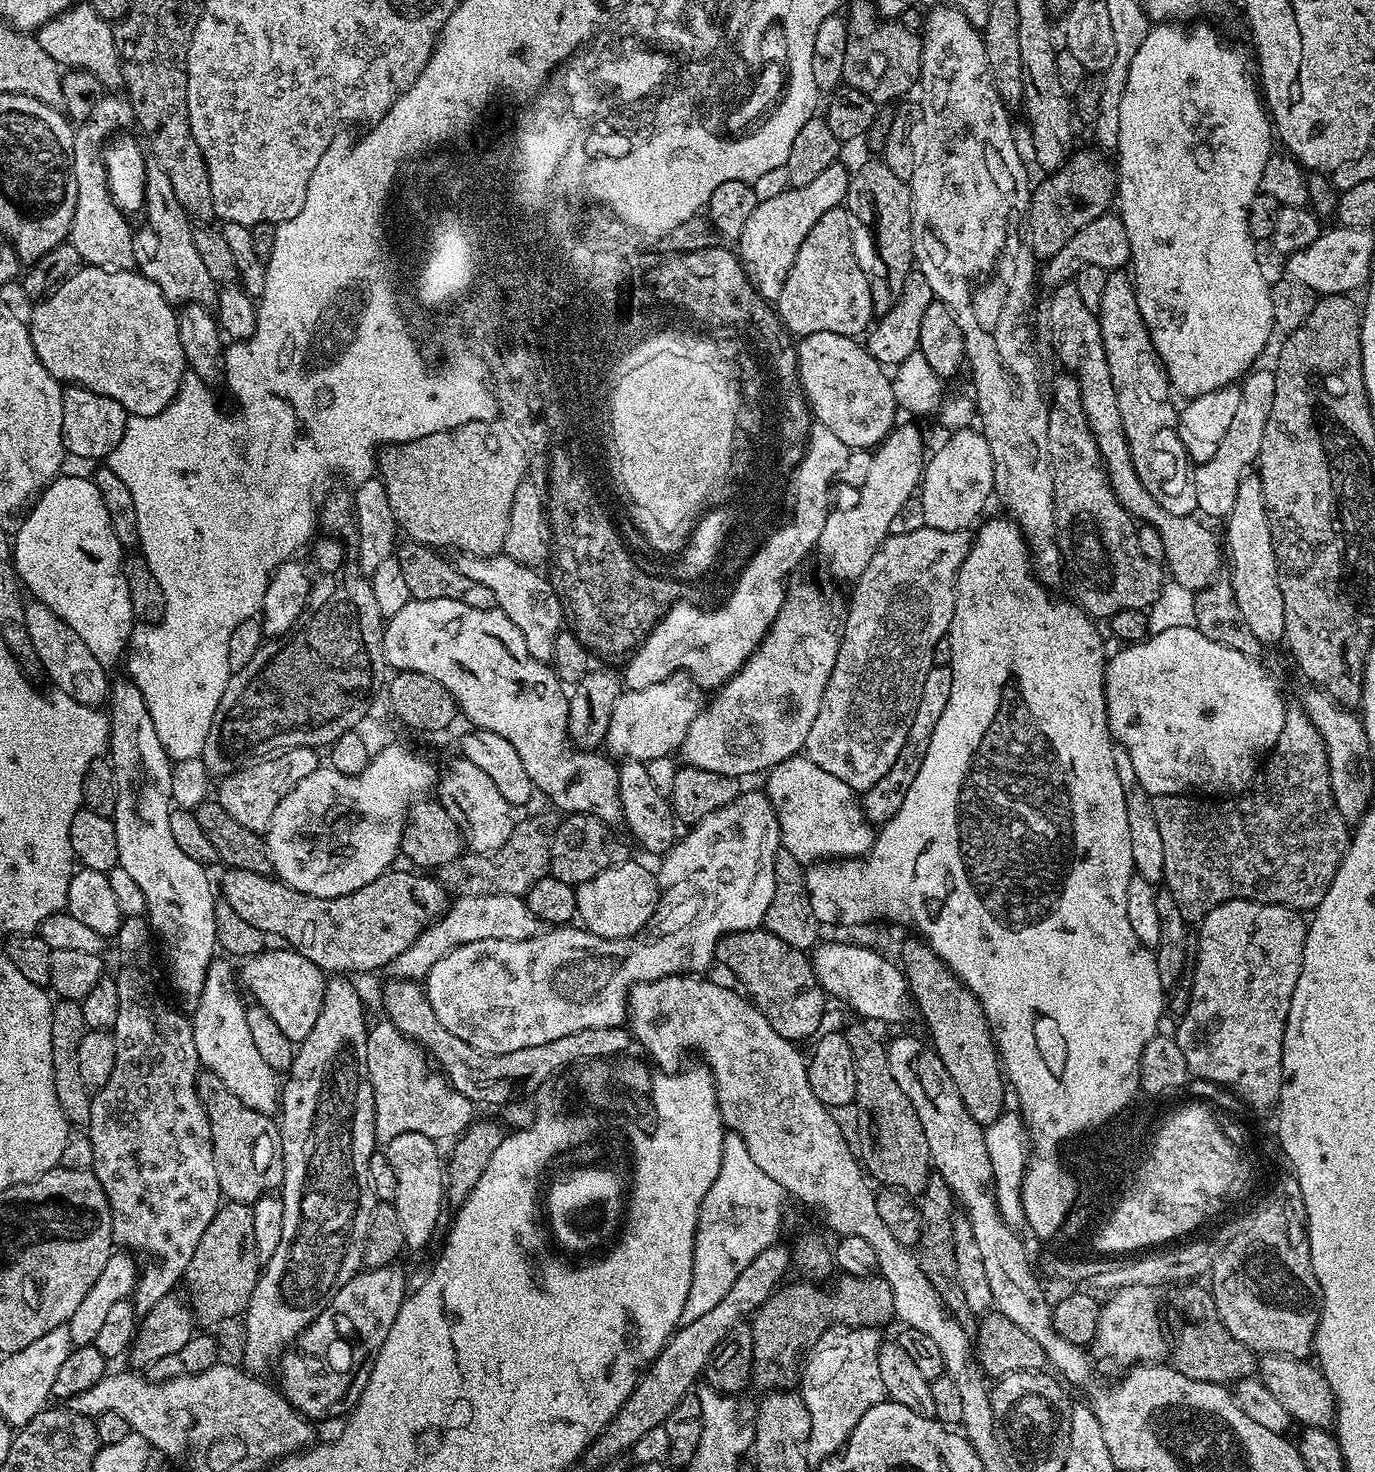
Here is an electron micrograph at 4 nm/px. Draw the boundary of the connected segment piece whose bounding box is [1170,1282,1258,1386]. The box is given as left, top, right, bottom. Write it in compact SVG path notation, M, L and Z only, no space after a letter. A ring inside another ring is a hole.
M1196 1282L1185 1283L1176 1300L1177 1306L1184 1311L1188 1324L1180 1328L1180 1341L1177 1344L1175 1341L1174 1351L1170 1356L1171 1367L1186 1374L1186 1378L1194 1378L1198 1382L1235 1385L1236 1381L1245 1380L1257 1371L1257 1353L1238 1342L1238 1338L1234 1338L1234 1334L1230 1334L1226 1326L1222 1326L1211 1291L1207 1287L1199 1288L1198 1285L1200 1284Z

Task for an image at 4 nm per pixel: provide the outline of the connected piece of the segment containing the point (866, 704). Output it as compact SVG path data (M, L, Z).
M925 526L922 530L914 530L911 534L888 535L878 546L874 558L870 558L870 566L862 570L862 574L854 582L856 588L852 592L852 601L846 604L846 615L844 617L844 633L840 636L840 649L838 658L834 662L834 670L830 674L830 682L822 694L822 706L818 706L818 718L814 718L814 726L810 726L810 734L806 734L806 742L803 751L809 760L812 760L826 774L834 774L834 778L842 778L846 786L850 786L853 792L863 794L878 778L886 778L898 762L898 754L902 754L902 746L906 742L906 734L910 734L910 726L914 722L914 714L918 710L918 698L922 698L922 682L926 682L926 674L932 669L932 655L934 645L945 639L948 627L952 625L954 618L954 606L956 605L956 575L966 558L968 549L971 548L973 537L967 531L947 532L946 530L934 530Z

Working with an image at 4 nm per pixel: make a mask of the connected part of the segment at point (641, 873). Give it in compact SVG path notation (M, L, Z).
M621 862L602 870L594 878L575 885L576 915L589 932L602 938L630 938L638 934L656 913L660 901L660 881L657 873L640 864Z

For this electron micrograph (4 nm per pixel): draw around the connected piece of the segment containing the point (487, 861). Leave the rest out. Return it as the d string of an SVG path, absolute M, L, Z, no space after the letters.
M555 811L536 812L525 820L517 819L510 830L510 838L498 850L490 854L478 854L465 851L464 855L454 858L454 862L446 862L446 866L435 869L434 875L449 893L456 896L485 896L486 894L510 894L511 896L524 896L543 876L550 872L550 850L554 846L554 834L558 830L561 817Z

